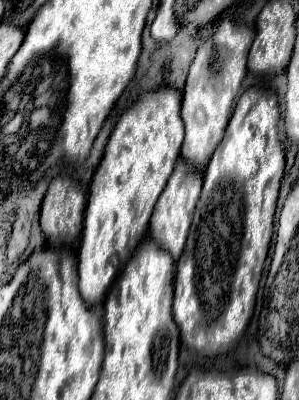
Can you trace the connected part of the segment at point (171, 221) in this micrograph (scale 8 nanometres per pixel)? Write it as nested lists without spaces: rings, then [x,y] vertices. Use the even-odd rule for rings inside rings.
[[[178,159],[176,169],[168,179],[168,185],[162,191],[162,195],[154,207],[154,213],[150,219],[150,237],[162,249],[168,249],[168,253],[172,253],[172,257],[176,261],[184,249],[184,243],[186,243],[186,237],[188,237],[188,231],[192,225],[192,217],[194,217],[194,207],[200,197],[200,189],[202,189],[202,177],[198,177],[198,173],[192,171],[184,159]]]

